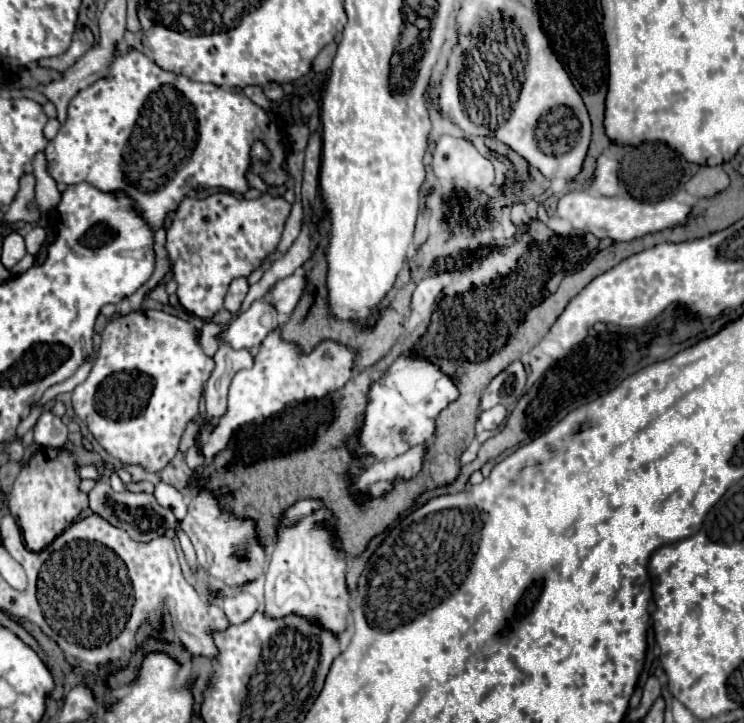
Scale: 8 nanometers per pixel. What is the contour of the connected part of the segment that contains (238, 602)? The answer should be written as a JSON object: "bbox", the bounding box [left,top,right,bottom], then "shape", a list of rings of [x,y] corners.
{"bbox":[222,591,258,625],"shape":[[[246,591],[222,599],[222,611],[226,613],[226,617],[232,625],[238,625],[238,623],[244,623],[246,619],[250,619],[256,609],[258,609],[256,599]]]}

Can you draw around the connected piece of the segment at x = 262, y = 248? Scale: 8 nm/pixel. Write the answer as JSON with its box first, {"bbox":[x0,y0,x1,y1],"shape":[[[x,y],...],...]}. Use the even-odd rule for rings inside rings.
{"bbox":[166,193,290,319],"shape":[[[214,193],[206,199],[196,197],[184,199],[176,215],[172,217],[172,225],[166,231],[166,251],[172,263],[174,281],[178,283],[176,295],[180,303],[186,307],[186,311],[194,313],[196,317],[210,319],[222,307],[230,281],[242,275],[248,277],[254,269],[260,267],[262,259],[274,251],[274,247],[280,241],[288,215],[290,215],[290,203],[286,203],[280,197],[274,199],[268,193],[264,193],[260,199],[254,201],[238,199],[232,193]]]}

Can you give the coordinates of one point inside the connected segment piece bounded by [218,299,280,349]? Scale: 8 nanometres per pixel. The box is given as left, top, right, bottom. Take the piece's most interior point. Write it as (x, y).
(248, 329)

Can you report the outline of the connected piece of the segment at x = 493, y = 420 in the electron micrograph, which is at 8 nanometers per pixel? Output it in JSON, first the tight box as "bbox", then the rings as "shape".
{"bbox":[480,405,508,431],"shape":[[[496,405],[496,407],[492,407],[492,409],[480,413],[480,423],[482,423],[484,429],[494,431],[494,429],[498,429],[498,427],[504,423],[506,413],[508,413],[508,411],[506,411],[504,405]]]}

